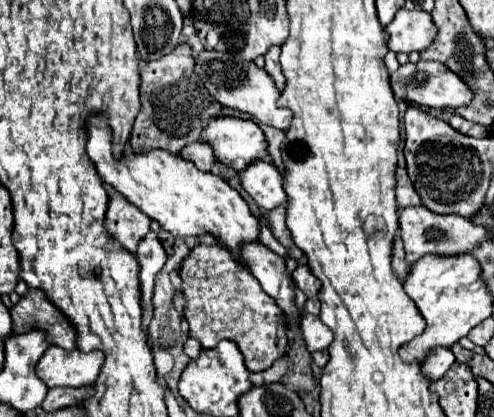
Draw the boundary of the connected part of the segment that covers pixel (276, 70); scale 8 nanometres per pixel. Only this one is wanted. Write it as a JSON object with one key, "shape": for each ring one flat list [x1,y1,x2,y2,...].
{"shape":[[278,45,276,47,270,47,270,51,266,53,266,65,264,65,264,69,268,71,268,75,272,75,272,79,278,85,278,89,282,91,284,85,286,85,286,77,282,73,282,67,278,63,278,57,280,57,280,47]]}

